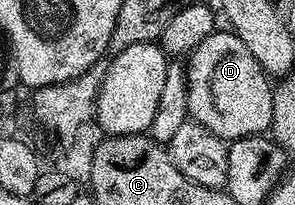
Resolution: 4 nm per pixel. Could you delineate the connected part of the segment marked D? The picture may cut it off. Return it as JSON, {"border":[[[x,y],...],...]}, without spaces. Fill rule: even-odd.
{"border":[[[217,29],[202,45],[195,47],[187,56],[186,70],[188,113],[193,122],[200,123],[223,141],[263,135],[271,128],[273,84],[258,65],[254,53],[242,45],[231,29]]]}

